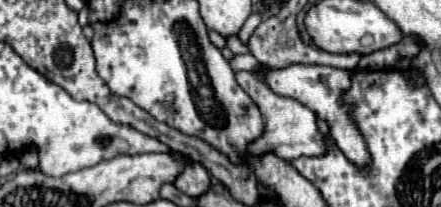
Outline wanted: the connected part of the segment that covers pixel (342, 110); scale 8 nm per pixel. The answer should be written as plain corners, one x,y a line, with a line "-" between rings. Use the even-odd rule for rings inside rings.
260,64
260,72
256,74
258,78
262,76
262,82
276,94
280,96
290,96
294,100
302,100
310,110
318,114
320,120
324,120
330,128
330,136
336,142
336,146
344,152
344,156
358,168
366,170
370,166
370,152
366,138
358,130
354,118
352,118
352,104
344,104
342,98
350,90
350,72
334,66
308,66
308,64
290,64
286,68
268,68

